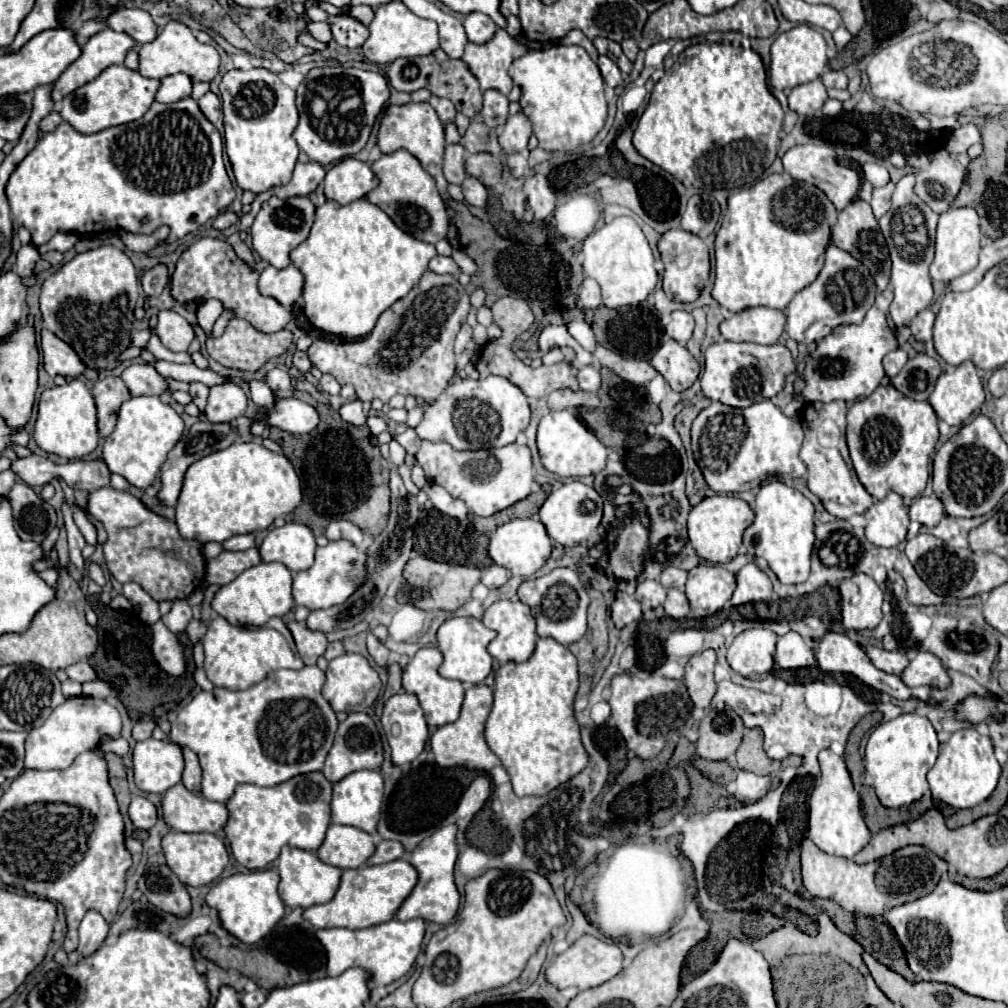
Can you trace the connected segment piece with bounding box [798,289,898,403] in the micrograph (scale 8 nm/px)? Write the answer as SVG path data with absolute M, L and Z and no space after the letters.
M884 289L876 295L876 303L866 313L864 321L858 325L844 325L836 327L830 335L826 335L814 351L810 351L808 361L800 377L804 379L804 391L800 391L798 399L804 403L830 403L836 399L842 399L846 403L854 403L858 399L868 397L882 381L884 367L882 359L886 353L894 351L898 347L896 341L896 327L890 319L890 307L892 303L892 291Z

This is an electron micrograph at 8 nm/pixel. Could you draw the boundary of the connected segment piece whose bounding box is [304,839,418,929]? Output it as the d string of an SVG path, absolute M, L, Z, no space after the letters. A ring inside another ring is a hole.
M382 839L376 845L376 853L370 857L370 865L358 869L346 869L342 873L340 889L332 901L324 905L312 905L304 911L304 919L308 919L316 929L326 927L348 927L348 929L366 929L372 925L386 923L394 919L396 911L404 903L404 899L412 893L418 883L418 871L402 859L406 855L404 845L396 841ZM384 863L384 865L380 865Z

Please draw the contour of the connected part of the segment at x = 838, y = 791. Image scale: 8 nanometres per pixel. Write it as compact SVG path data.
M824 749L818 755L818 763L821 775L815 779L814 791L810 795L810 821L804 839L812 839L822 851L830 855L852 859L872 837L860 811L859 794L854 791L844 757Z

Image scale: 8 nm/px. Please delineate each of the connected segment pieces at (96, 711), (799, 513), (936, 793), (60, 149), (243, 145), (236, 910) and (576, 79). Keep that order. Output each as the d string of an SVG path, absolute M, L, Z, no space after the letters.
M70 697L52 711L42 727L30 731L26 739L26 769L68 769L76 755L98 747L104 739L118 739L122 719L116 707L96 697Z
M770 481L760 487L754 503L756 519L744 531L744 547L754 557L764 557L770 569L778 575L780 583L802 583L810 575L810 557L814 547L814 505L800 491L784 485L782 481Z
M960 729L950 741L940 745L940 755L936 765L928 771L928 783L932 797L952 805L954 809L976 807L986 801L996 789L1000 777L1000 763L994 757L994 745L988 735L978 733L976 729Z
M192 97L176 103L152 103L150 111L142 119L108 127L92 135L78 133L66 121L54 131L44 133L36 147L10 175L6 196L13 223L24 225L32 233L34 245L48 243L58 231L78 235L122 229L128 233L152 233L160 225L168 225L172 229L166 239L166 243L170 243L196 231L232 203L236 193L226 173L222 155L224 147L218 129L206 119Z
M232 69L220 83L224 105L224 147L232 163L236 185L254 195L290 181L298 159L298 145L292 133L298 125L296 91L284 85L268 69Z
M276 869L236 873L220 879L206 895L206 903L208 907L218 909L222 927L226 931L230 931L242 943L252 945L264 939L274 929L274 925L284 917L284 903L278 895L278 883L280 875Z
M554 45L540 51L528 51L520 59L516 59L510 67L512 81L522 89L520 105L522 111L528 115L528 119L534 125L534 135L538 137L538 143L546 151L572 151L578 145L590 143L596 133L606 123L606 97L604 97L604 81L600 75L598 65L590 59L590 55L576 45Z

